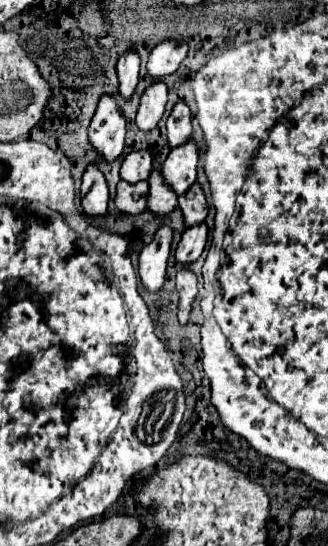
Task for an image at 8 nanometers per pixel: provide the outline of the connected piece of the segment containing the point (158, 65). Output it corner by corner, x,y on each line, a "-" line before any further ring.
165,40
157,44
149,54
149,62
147,62
149,76
163,78
173,74
179,68
179,64
185,60
187,48
189,48
187,42
175,42
175,40

